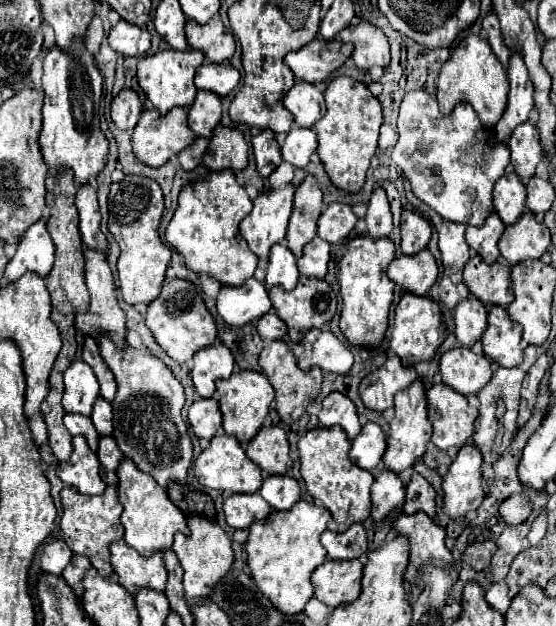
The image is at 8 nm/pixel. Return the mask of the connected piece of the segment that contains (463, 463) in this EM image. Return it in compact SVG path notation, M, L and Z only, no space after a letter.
M465 443L451 463L447 475L443 477L443 491L445 491L445 515L459 519L465 517L469 511L475 511L483 499L483 475L481 475L481 451L473 443Z

